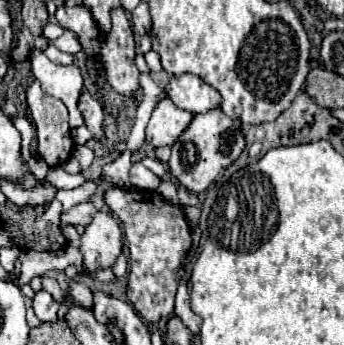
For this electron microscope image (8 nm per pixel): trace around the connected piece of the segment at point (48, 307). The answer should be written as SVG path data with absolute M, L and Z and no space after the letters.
M44 289L38 291L32 299L32 307L34 307L34 313L36 317L42 321L42 323L52 323L52 321L58 321L58 303L52 299L50 293L46 293Z

